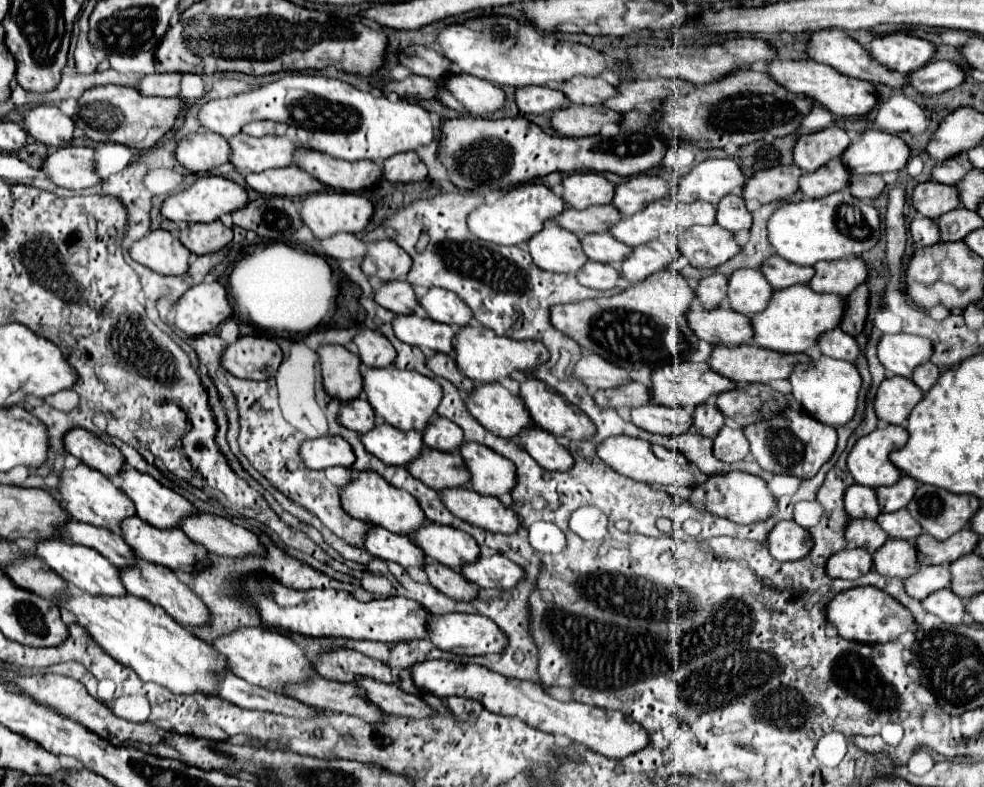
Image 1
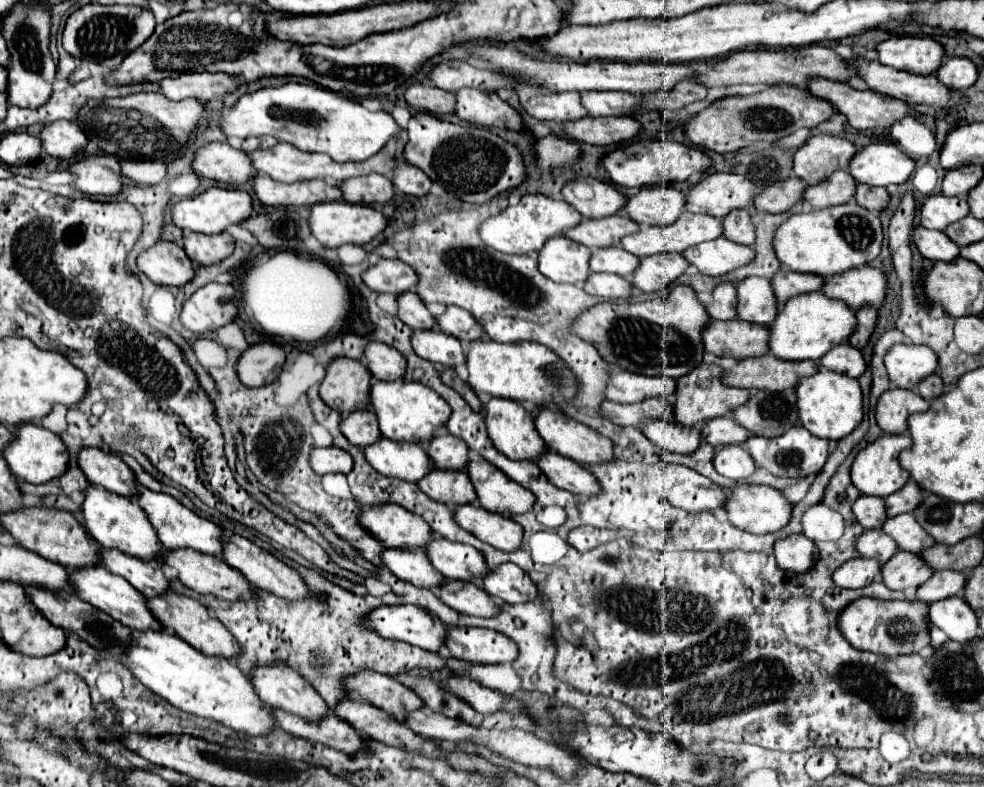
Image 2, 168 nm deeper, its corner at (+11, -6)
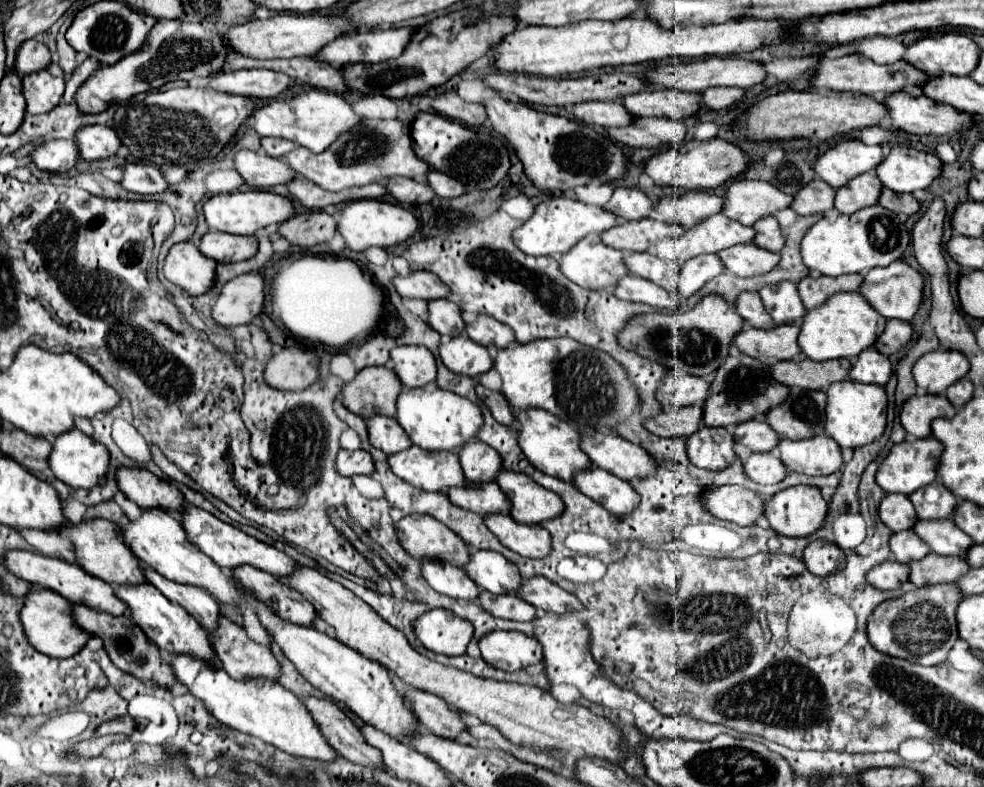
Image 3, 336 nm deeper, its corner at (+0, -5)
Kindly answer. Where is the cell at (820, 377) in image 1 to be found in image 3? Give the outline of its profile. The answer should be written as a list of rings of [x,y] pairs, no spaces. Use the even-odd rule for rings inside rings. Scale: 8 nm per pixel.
[[[853,380],[835,382],[827,390],[827,434],[841,448],[859,448],[875,442],[887,426],[887,394],[875,384],[857,384]]]

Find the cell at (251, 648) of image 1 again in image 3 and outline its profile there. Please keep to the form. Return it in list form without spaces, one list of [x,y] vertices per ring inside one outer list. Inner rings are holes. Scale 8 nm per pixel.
[[[307,698],[305,706],[313,714],[321,732],[327,736],[331,746],[349,762],[367,768],[385,768],[383,756],[377,748],[369,746],[361,730],[339,710],[331,700]]]

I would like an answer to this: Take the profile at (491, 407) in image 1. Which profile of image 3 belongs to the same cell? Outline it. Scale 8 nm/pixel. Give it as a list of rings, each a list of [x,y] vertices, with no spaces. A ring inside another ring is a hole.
[[[523,410],[517,414],[517,420],[521,424],[519,428],[519,446],[525,452],[527,460],[541,472],[555,476],[565,482],[573,482],[573,476],[581,470],[591,468],[589,456],[581,450],[581,434],[577,428],[571,428],[567,422],[559,420],[557,416],[545,412],[545,410]]]

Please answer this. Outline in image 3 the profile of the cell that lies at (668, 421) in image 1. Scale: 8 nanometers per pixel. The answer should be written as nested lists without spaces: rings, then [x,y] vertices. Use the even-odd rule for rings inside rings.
[[[701,426],[701,430],[687,438],[687,454],[697,468],[711,472],[725,470],[737,458],[733,432],[729,428]]]

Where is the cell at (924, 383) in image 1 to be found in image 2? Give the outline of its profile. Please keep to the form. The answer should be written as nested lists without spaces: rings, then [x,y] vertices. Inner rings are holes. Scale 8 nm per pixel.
[[[928,375],[918,383],[918,395],[926,401],[932,401],[942,393],[942,379],[938,375]]]

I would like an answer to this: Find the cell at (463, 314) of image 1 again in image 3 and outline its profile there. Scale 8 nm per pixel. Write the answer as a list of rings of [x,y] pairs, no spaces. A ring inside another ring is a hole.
[[[479,316],[473,324],[467,324],[465,332],[471,340],[491,350],[501,350],[515,342],[515,332],[507,324],[489,316]]]

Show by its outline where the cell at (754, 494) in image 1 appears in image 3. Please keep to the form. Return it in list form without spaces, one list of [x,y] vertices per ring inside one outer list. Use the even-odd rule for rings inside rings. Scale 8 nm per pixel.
[[[793,486],[765,502],[765,518],[783,536],[809,536],[817,532],[827,516],[829,502],[817,486]]]

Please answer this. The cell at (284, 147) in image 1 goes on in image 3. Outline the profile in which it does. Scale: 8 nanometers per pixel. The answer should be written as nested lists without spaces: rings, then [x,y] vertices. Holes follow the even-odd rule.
[[[365,118],[361,120],[361,126],[349,132],[343,132],[321,154],[313,154],[307,148],[299,146],[287,156],[287,162],[299,176],[333,192],[339,192],[343,188],[355,188],[355,186],[361,188],[365,184],[381,182],[391,176],[405,176],[405,178],[415,178],[419,182],[425,182],[427,172],[431,170],[429,164],[425,164],[415,156],[411,136],[407,136],[407,128],[397,118],[395,120]],[[375,150],[377,150],[377,156],[375,156]]]

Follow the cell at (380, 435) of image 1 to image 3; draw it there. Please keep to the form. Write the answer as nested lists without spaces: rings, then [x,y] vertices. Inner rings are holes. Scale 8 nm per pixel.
[[[411,446],[405,452],[391,454],[389,456],[389,466],[401,480],[405,480],[411,486],[421,488],[425,492],[447,492],[449,488],[455,488],[455,486],[463,488],[463,486],[469,484],[463,470],[461,470],[459,456],[455,452],[429,452],[429,450]]]

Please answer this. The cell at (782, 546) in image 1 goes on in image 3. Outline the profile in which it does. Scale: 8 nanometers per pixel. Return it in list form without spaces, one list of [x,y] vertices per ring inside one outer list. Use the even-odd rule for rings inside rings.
[[[825,540],[811,542],[803,552],[803,562],[815,576],[835,574],[837,568],[845,566],[845,552],[837,544],[829,544]]]

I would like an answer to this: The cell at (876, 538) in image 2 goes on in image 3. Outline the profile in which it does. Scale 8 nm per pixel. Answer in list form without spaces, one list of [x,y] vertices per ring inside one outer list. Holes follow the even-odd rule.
[[[903,530],[903,532],[893,534],[891,552],[893,552],[895,560],[907,564],[907,562],[925,558],[927,554],[931,554],[931,548],[913,530]]]

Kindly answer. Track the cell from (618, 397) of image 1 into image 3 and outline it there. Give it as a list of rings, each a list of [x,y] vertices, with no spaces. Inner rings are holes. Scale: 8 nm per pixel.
[[[699,406],[693,408],[673,408],[663,410],[659,416],[645,422],[645,428],[657,436],[675,436],[675,438],[689,438],[693,432],[701,428],[703,410]]]

